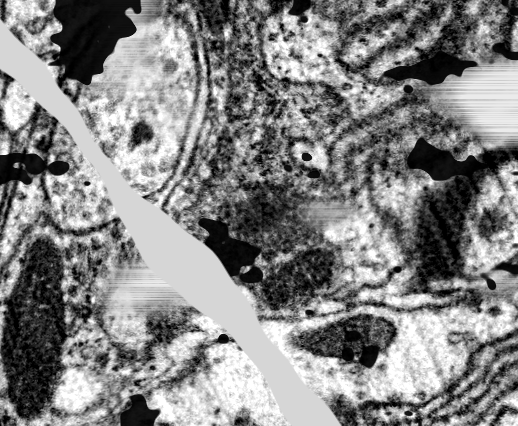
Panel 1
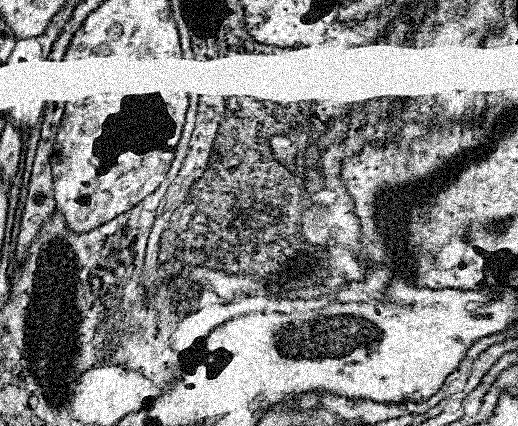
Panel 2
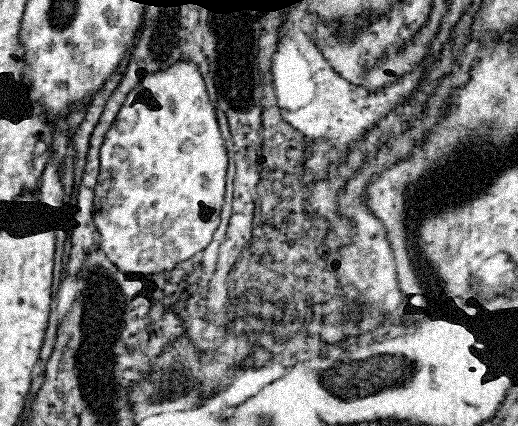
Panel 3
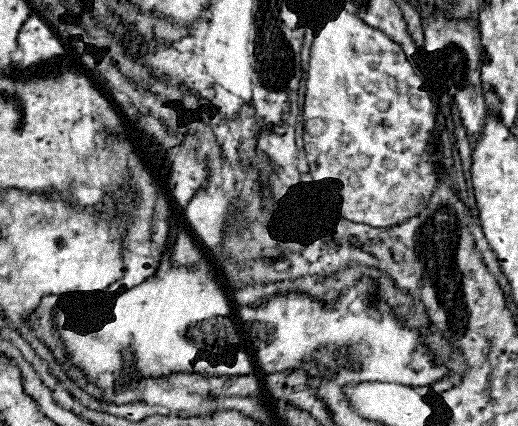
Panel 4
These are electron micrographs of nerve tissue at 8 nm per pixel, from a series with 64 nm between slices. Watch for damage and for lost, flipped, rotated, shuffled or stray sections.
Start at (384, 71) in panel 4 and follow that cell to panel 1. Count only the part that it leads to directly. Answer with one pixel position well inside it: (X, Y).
(124, 133)

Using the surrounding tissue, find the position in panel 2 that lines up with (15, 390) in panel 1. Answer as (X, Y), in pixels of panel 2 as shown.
(46, 398)

